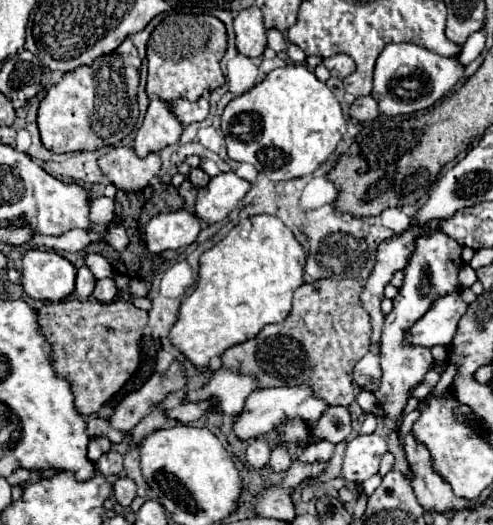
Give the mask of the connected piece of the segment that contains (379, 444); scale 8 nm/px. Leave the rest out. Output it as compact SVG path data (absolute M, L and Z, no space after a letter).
M360 434L352 438L346 446L346 456L342 464L342 478L346 482L364 482L378 474L382 456L388 452L388 444L378 434Z

